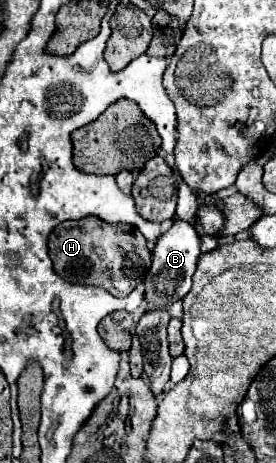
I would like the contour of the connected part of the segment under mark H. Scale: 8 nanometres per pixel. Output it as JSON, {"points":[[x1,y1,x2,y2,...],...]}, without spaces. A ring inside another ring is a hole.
{"points":[[96,217,60,223,48,237,48,249,54,271,68,283,76,285,102,285,104,271,110,271,118,279,130,279,132,287,136,287,138,283,142,283,144,273,152,263,146,239,138,229,130,225,108,225]]}

